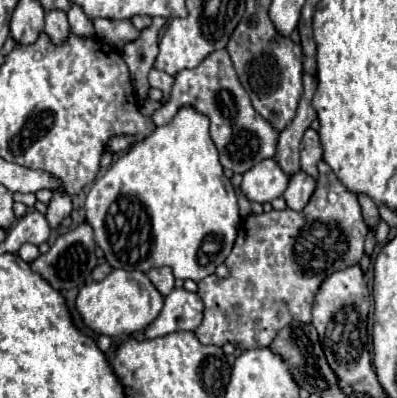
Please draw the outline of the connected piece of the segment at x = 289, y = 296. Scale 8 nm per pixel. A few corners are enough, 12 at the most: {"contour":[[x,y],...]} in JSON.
{"contour":[[321,160],[301,210],[249,214],[197,294],[201,344],[265,348],[359,264],[357,196]]}

